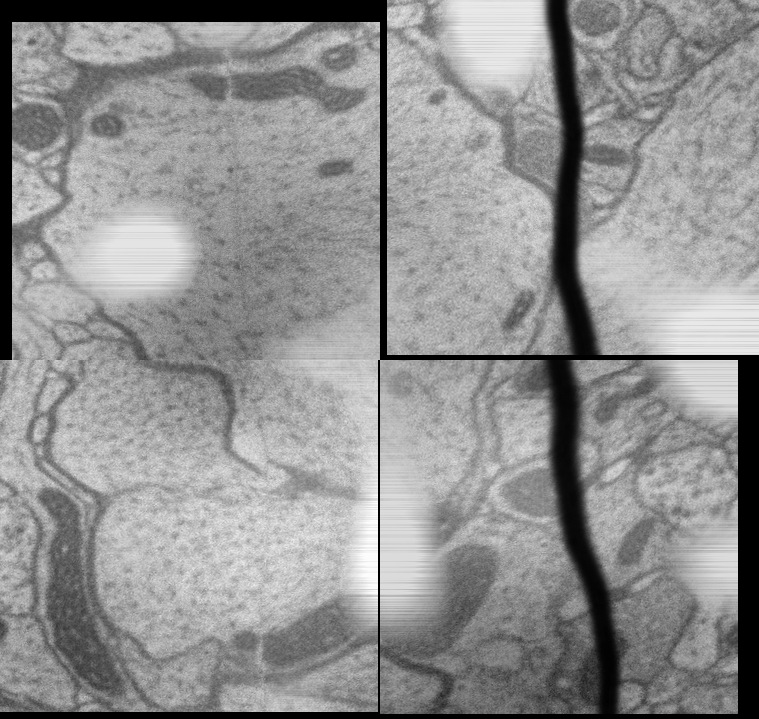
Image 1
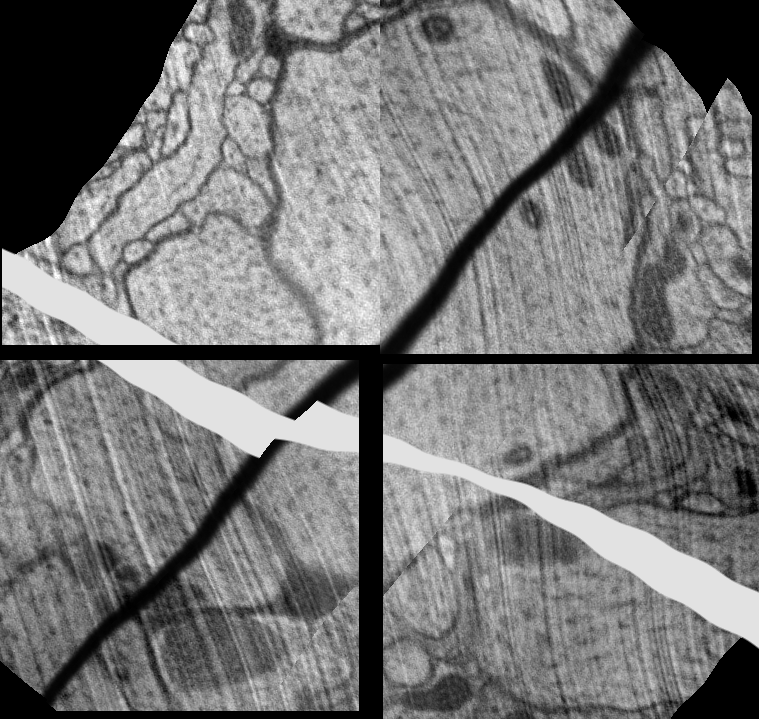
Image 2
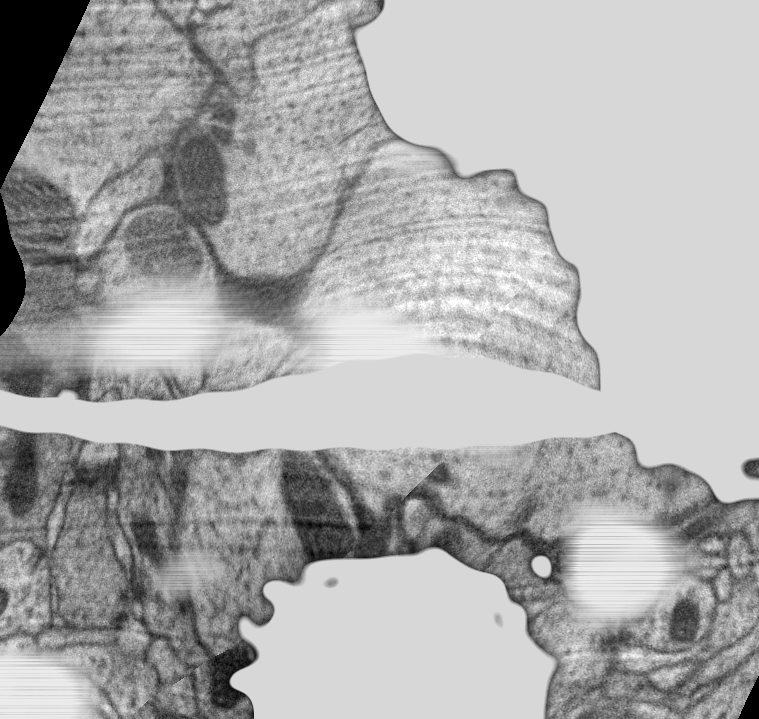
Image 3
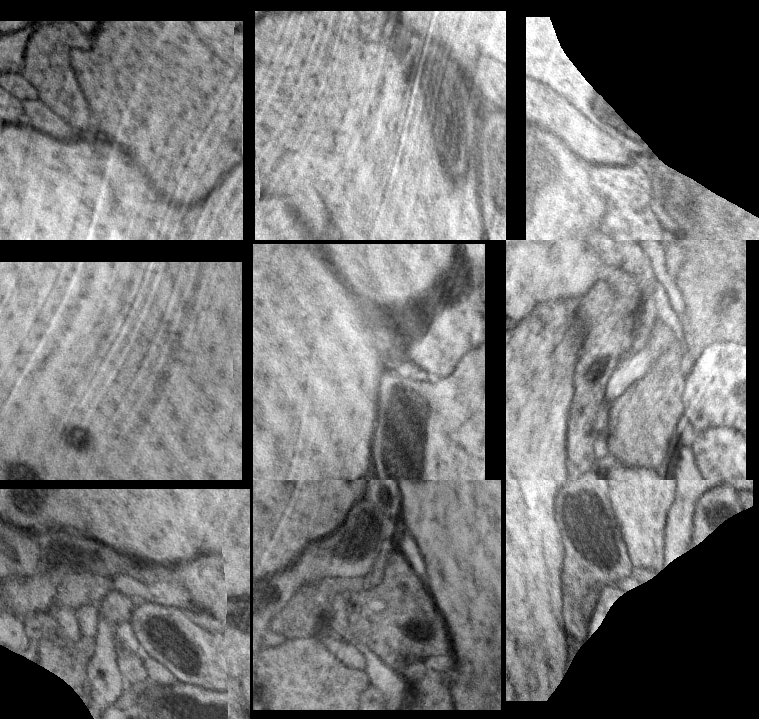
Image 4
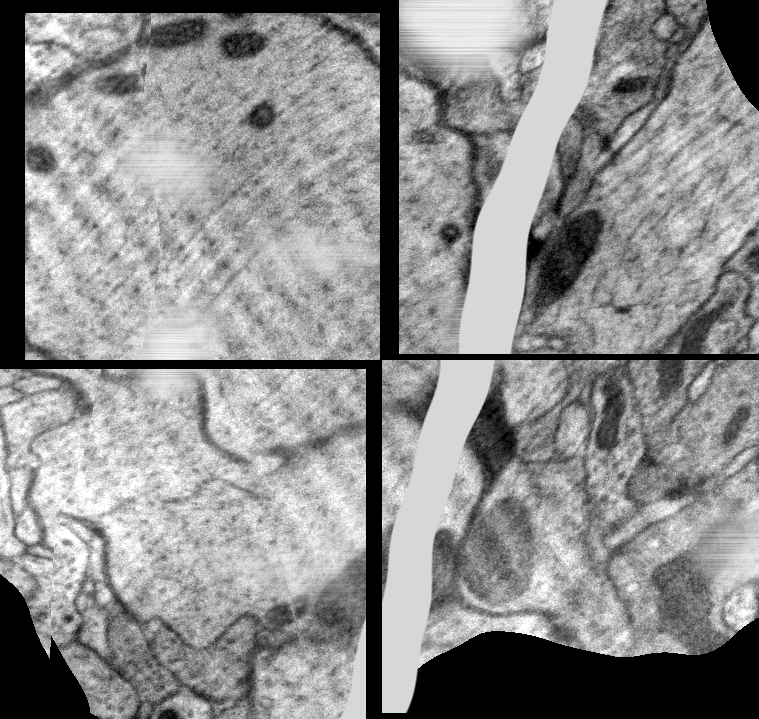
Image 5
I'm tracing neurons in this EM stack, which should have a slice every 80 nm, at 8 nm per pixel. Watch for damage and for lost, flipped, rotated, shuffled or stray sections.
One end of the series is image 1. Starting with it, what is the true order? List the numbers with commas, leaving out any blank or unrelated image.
1, 2, 5, 3, 4

